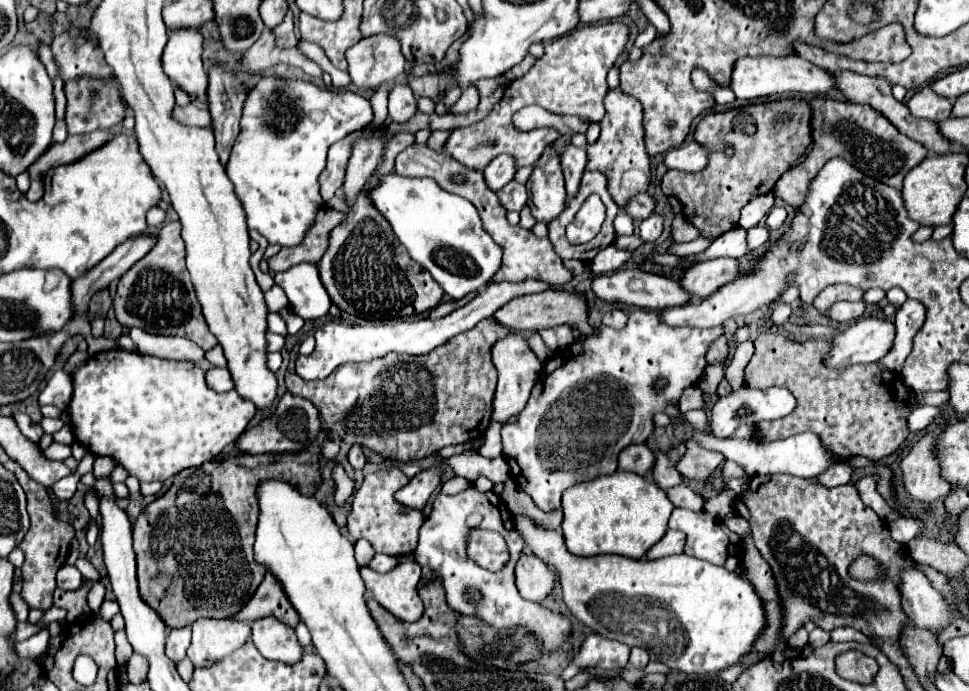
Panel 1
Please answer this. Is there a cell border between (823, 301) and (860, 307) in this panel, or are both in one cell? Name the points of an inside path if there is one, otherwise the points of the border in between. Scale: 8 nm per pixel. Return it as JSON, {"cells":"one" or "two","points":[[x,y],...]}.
{"cells":"two","points":[[827,316],[827,314],[829,314],[831,306],[835,305],[837,302],[853,302],[857,300],[862,300]]}

